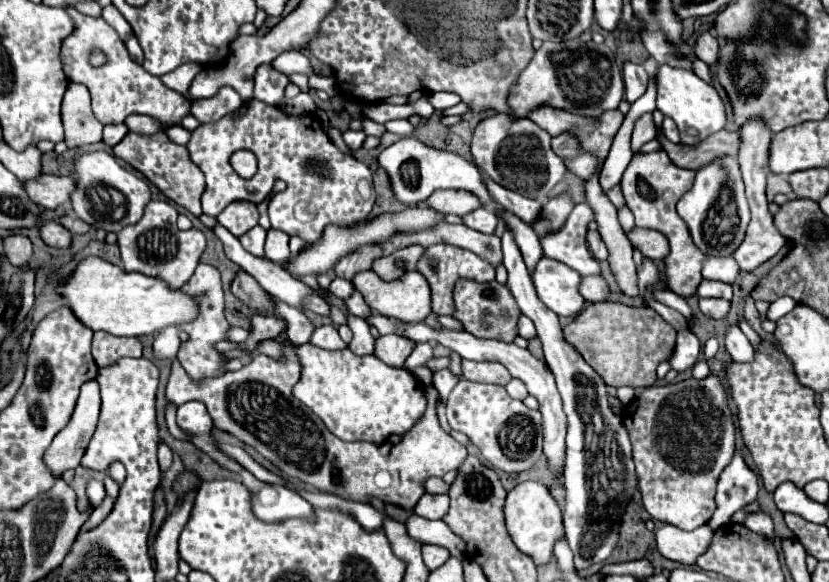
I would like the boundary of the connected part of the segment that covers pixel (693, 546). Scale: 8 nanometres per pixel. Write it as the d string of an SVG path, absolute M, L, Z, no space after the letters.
M665 524L655 532L657 548L659 552L679 564L693 566L701 554L707 552L707 548L713 542L713 530L703 524L691 532L681 530L673 524Z

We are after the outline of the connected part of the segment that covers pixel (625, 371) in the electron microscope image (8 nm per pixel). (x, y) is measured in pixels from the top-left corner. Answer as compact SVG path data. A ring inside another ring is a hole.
M621 302L589 304L569 326L563 328L565 340L605 378L609 386L653 386L657 366L669 358L675 346L675 330L649 306L627 306Z

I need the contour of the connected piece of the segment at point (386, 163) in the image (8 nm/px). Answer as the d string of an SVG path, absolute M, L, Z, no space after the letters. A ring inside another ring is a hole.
M391 120L385 124L385 128L387 128L387 132L401 134L401 140L397 140L395 144L391 144L389 148L385 148L379 154L379 164L387 172L391 190L399 202L419 204L419 202L425 202L437 188L463 188L463 190L475 192L485 206L491 204L491 196L489 196L483 176L475 164L467 162L459 154L437 150L433 146L423 144L421 140L417 140L413 136L415 128L409 124L409 120Z

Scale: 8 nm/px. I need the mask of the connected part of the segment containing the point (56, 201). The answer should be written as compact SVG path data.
M41 176L35 182L23 184L31 200L43 208L57 208L61 204L71 202L71 194L75 192L75 178L73 176Z

